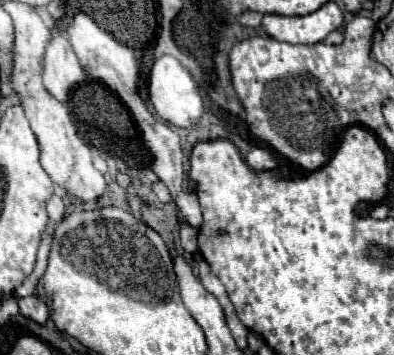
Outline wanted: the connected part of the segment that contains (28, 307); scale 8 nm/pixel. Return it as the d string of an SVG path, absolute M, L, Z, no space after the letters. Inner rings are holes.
M37 295L19 299L19 311L25 317L29 317L29 319L41 323L41 325L49 319L49 307L47 307L47 303L41 297L37 297Z

